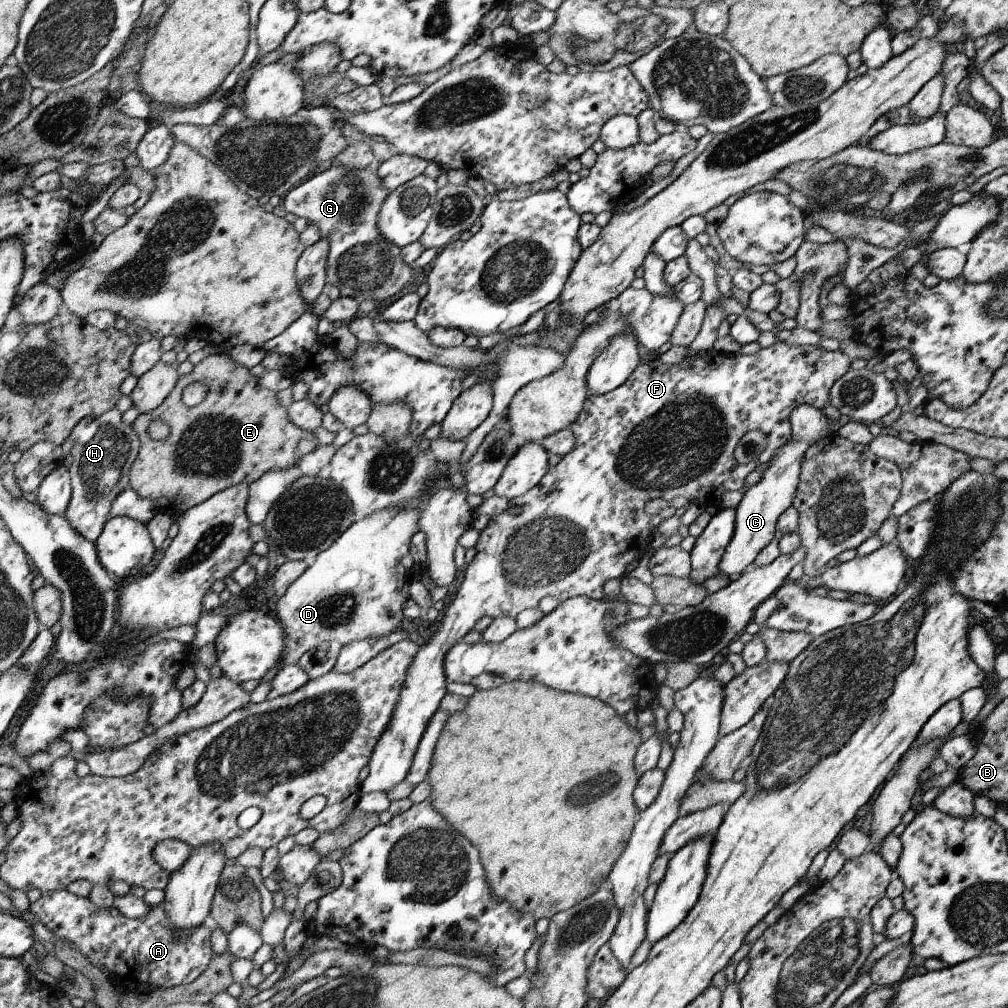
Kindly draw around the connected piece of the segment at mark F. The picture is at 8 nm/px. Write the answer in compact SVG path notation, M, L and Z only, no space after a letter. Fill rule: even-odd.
M778 339L776 343L768 348L760 349L750 356L743 356L738 353L722 356L718 354L702 353L695 355L693 363L683 361L676 365L662 363L660 358L652 361L642 361L634 369L634 372L629 374L626 382L623 382L618 388L603 395L588 396L584 401L584 408L581 410L581 413L577 416L575 422L569 426L569 429L575 436L573 449L570 450L569 453L562 455L561 458L554 460L548 472L544 475L544 478L542 478L534 488L531 488L522 496L510 499L508 501L508 508L506 508L502 514L491 516L487 526L480 531L480 537L475 545L477 550L476 556L472 562L470 562L468 568L466 568L466 574L461 582L462 584L460 584L460 589L456 594L456 598L454 598L449 606L441 612L439 618L441 624L439 629L430 636L424 645L419 645L418 652L410 663L405 681L401 686L401 693L394 707L392 718L390 718L390 722L388 722L387 727L381 734L380 740L377 742L377 752L373 753L369 764L368 776L362 782L362 790L359 795L370 794L374 791L386 793L393 786L396 786L396 784L402 782L402 780L406 778L416 748L418 748L418 742L420 742L422 734L424 734L424 730L426 730L426 726L428 726L428 721L439 709L440 701L447 693L446 685L448 682L445 675L444 657L452 647L455 647L462 641L464 635L474 628L474 624L476 624L480 618L486 615L488 618L495 619L501 617L503 614L515 617L517 614L520 614L520 611L537 608L538 602L540 602L544 596L554 596L560 603L568 600L570 597L577 597L580 595L600 600L602 596L604 596L604 583L607 580L612 580L612 578L620 579L624 577L626 565L630 564L630 562L632 564L635 558L642 557L644 552L649 552L647 546L652 540L652 531L657 528L661 522L668 520L672 515L676 514L676 509L673 506L668 506L660 510L656 515L647 515L644 508L646 508L646 504L648 504L650 500L660 498L660 500L672 502L674 498L684 496L684 498L687 498L690 502L699 506L723 508L722 502L724 494L728 491L740 490L740 488L744 486L744 479L750 472L755 470L756 465L766 464L766 462L771 461L771 458L777 453L777 450L789 441L789 436L791 435L789 416L794 408L804 403L811 404L818 410L821 410L834 424L836 424L836 422L842 423L842 415L835 406L832 406L829 392L834 382L850 370L851 362L850 358L848 358L846 354L842 354L841 350L826 351L818 348L816 345L788 345ZM755 430L761 430L766 435L767 445L760 453L759 458L755 461L739 463L735 459L734 449L747 432Z

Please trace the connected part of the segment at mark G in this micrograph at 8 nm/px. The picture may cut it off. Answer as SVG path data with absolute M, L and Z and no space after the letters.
M333 164L329 170L317 172L313 178L310 177L306 182L298 185L282 199L281 203L287 213L306 218L308 223L312 223L320 229L320 239L328 239L327 283L338 287L341 296L354 297L357 302L360 301L360 298L372 299L378 304L382 300L388 300L394 294L398 294L414 277L412 271L414 268L402 260L401 248L387 241L377 229L382 203L389 194L390 192L383 187L380 175L376 174L376 169L373 170L370 167L344 171L344 168Z

